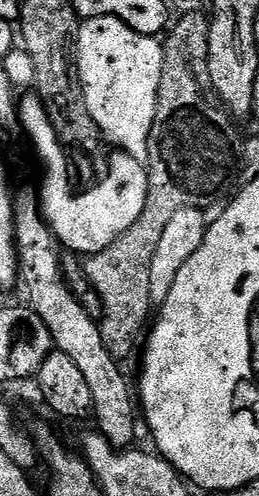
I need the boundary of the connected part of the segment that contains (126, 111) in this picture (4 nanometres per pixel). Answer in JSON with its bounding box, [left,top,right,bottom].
[77,16,163,165]

